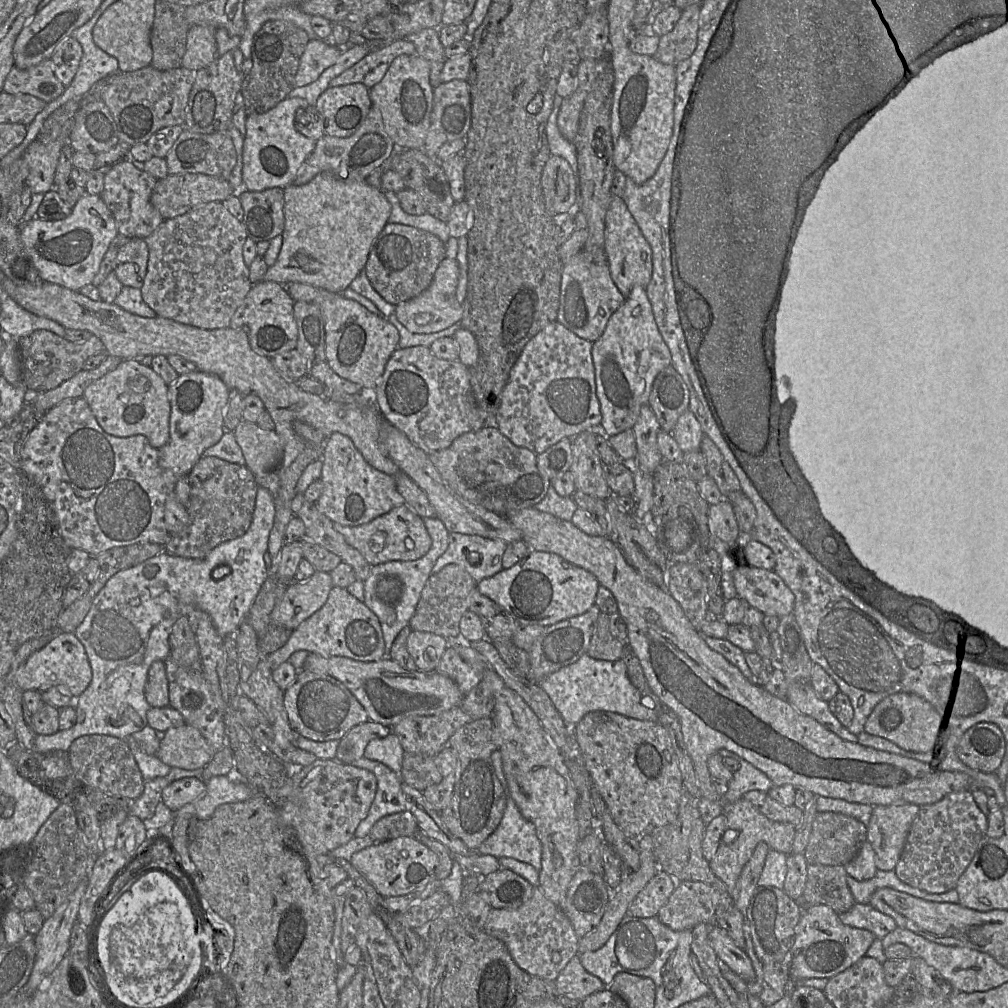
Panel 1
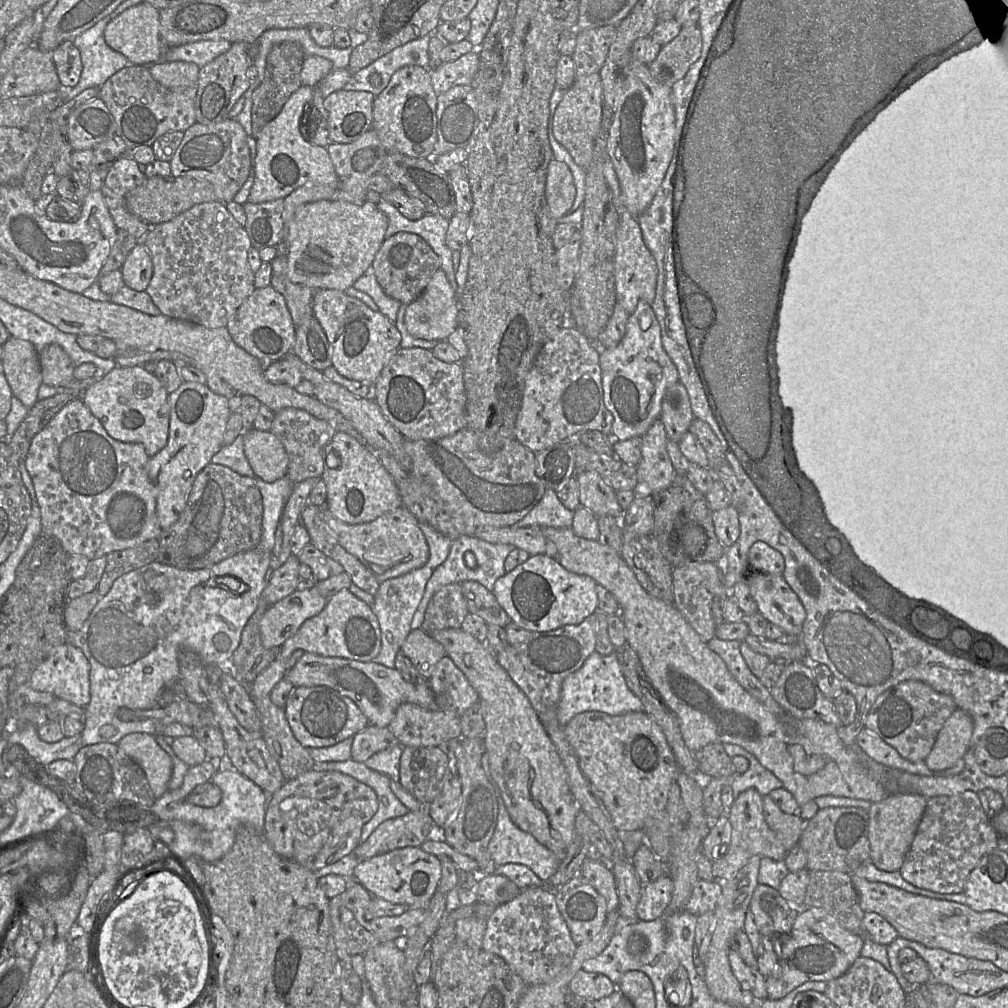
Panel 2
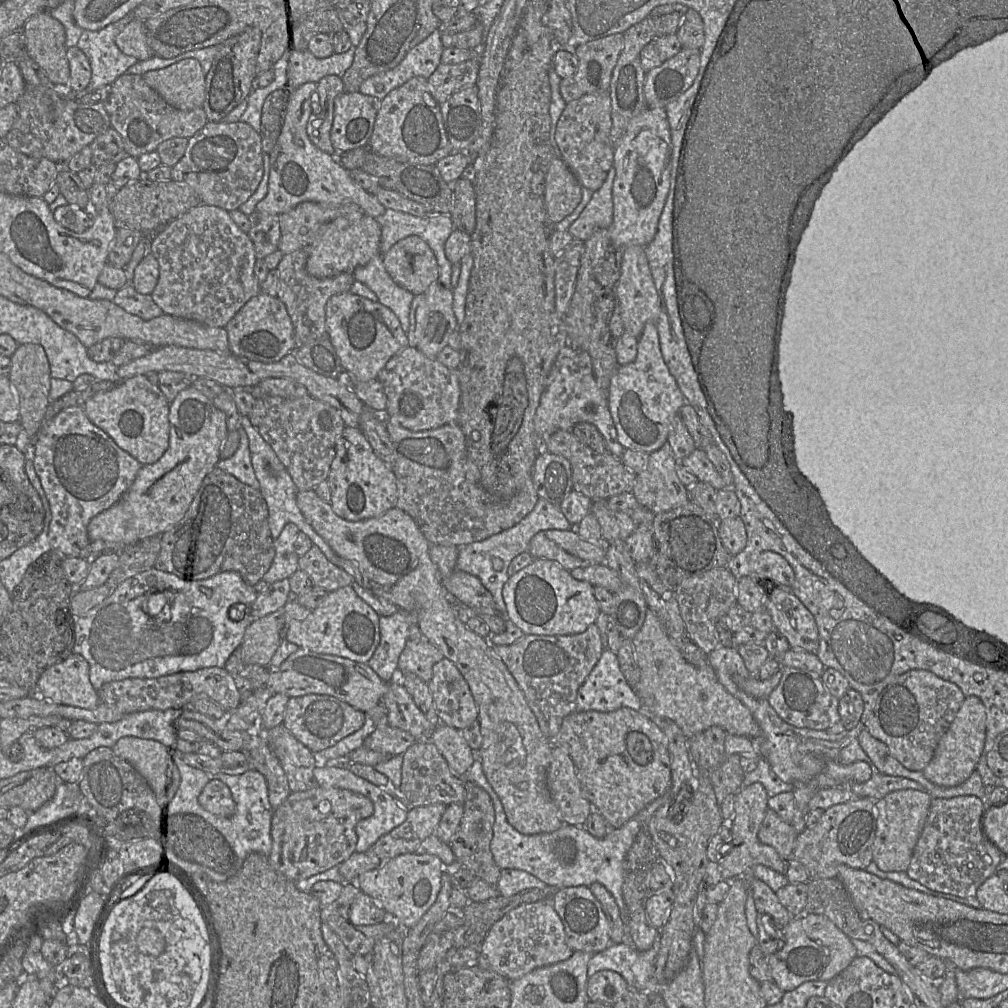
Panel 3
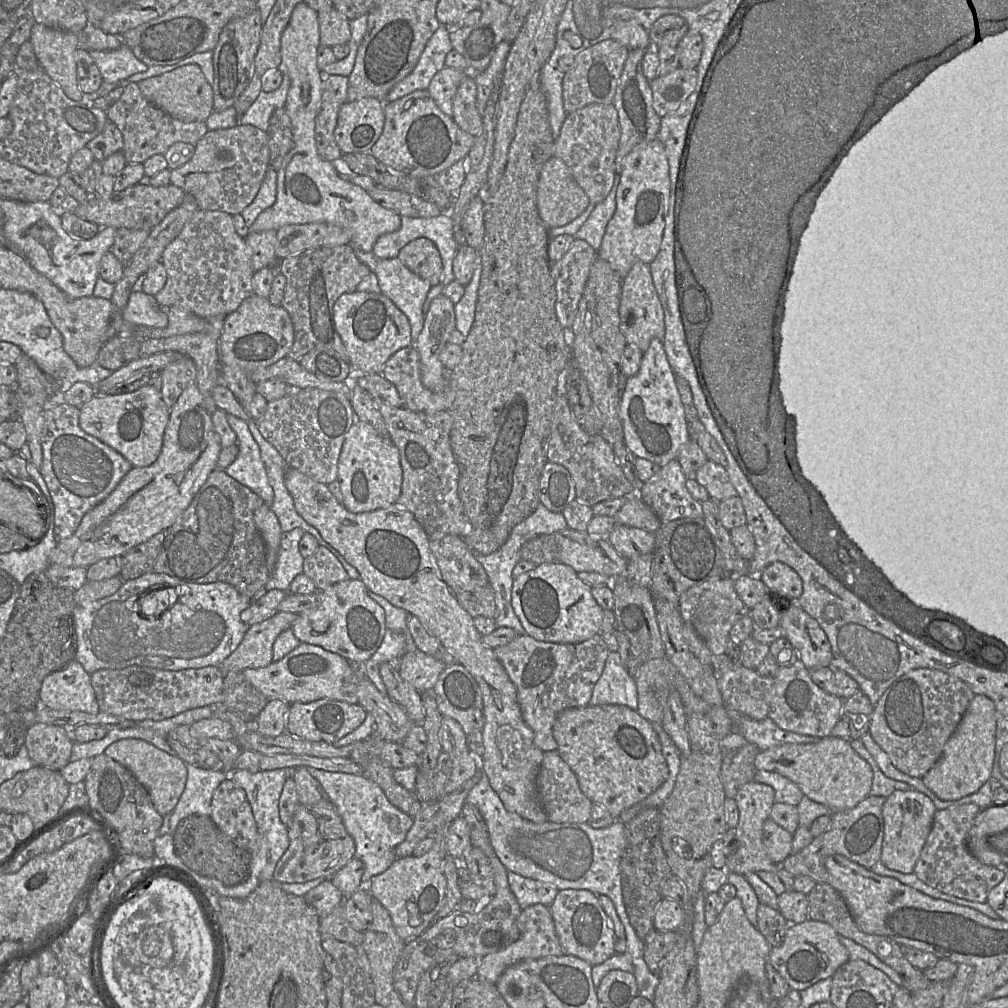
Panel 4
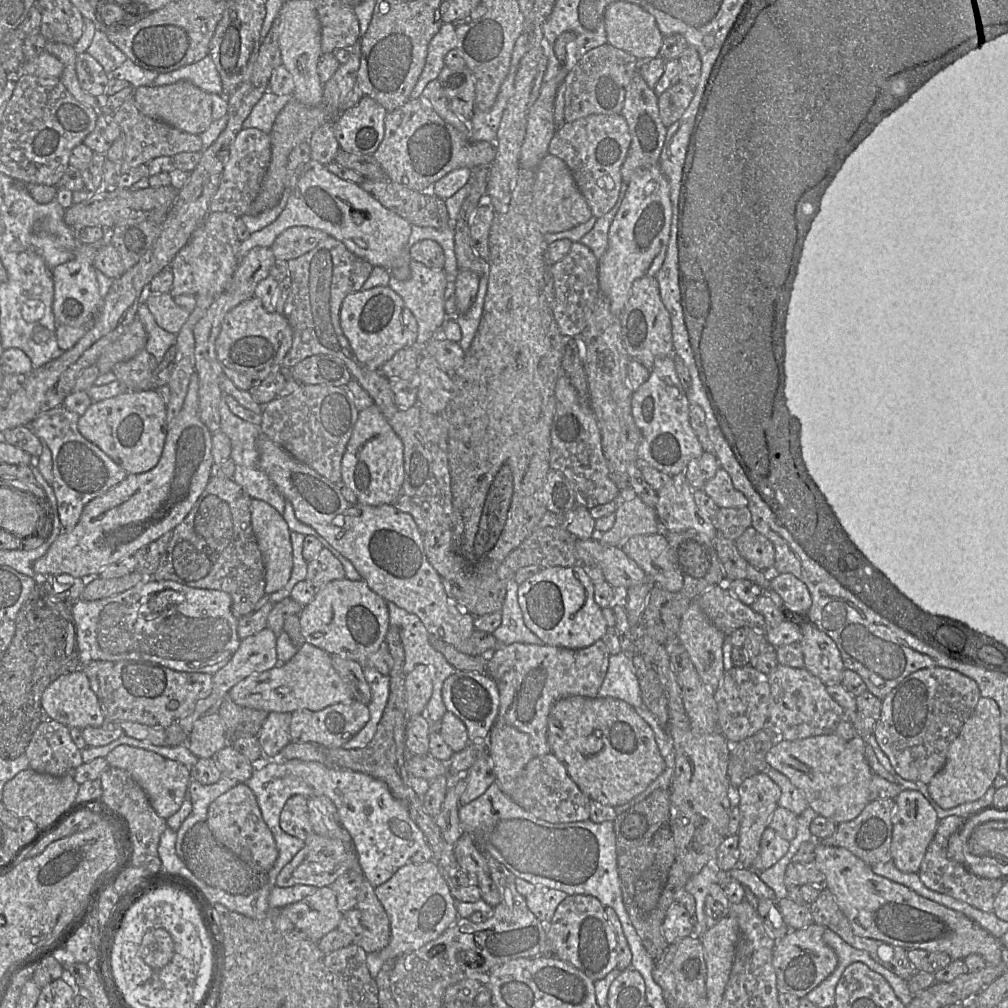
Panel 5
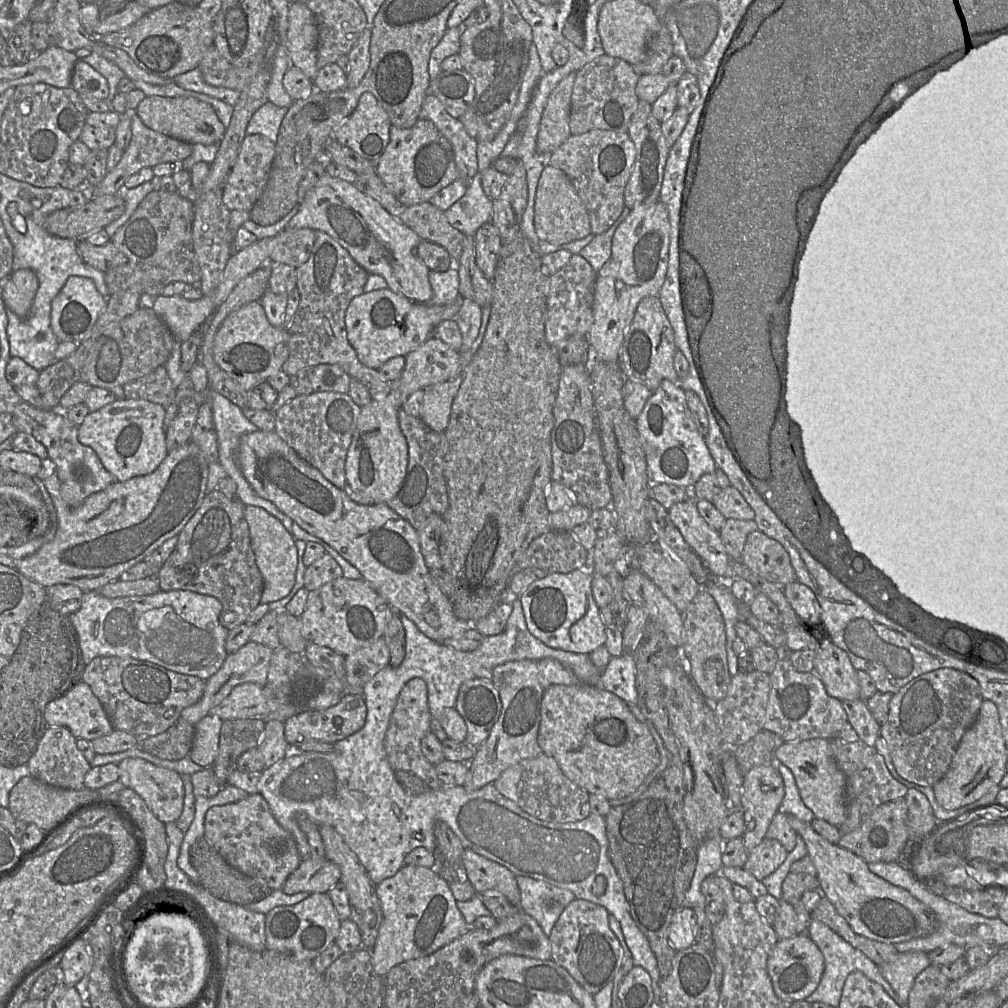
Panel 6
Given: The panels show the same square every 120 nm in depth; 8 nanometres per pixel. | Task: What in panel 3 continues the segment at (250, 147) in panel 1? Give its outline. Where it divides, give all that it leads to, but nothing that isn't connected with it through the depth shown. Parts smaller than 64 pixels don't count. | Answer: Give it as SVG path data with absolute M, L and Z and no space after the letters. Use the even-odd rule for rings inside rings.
M307 82L295 89L288 102L284 124L278 141L270 153L270 172L267 195L257 204L256 210L280 215L301 202L317 202L326 206L344 203L357 204L365 215L377 218L386 208L359 186L336 156L323 152L311 141L307 126L313 114L318 113L317 83Z

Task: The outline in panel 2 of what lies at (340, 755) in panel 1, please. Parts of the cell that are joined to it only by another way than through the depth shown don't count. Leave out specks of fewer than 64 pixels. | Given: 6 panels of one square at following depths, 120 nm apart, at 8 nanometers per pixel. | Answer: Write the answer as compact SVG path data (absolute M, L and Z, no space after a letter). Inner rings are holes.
M368 724L353 736L351 759L366 762L373 754L399 744L388 727Z

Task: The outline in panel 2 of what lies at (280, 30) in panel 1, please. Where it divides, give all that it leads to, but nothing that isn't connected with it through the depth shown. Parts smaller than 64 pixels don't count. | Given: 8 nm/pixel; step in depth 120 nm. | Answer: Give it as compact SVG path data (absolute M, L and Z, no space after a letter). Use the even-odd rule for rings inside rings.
M291 41L274 45L267 55L264 77L252 94L251 136L255 139L261 130L281 112L290 96L302 86L300 74L304 58L301 45Z

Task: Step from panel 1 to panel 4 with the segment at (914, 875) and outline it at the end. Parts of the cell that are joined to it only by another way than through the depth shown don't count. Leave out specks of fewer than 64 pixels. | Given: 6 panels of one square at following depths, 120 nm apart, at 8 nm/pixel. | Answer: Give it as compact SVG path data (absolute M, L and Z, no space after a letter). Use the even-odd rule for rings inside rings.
M974 803L937 810L913 873L945 894L986 903L989 891L1003 880L1006 869L985 865L968 850L968 833L979 811L980 807Z

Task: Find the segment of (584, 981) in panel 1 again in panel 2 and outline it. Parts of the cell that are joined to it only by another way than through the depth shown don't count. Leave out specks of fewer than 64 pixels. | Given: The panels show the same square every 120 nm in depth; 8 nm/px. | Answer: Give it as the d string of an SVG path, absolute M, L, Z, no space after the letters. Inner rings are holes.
M579 970L569 983L568 991L592 1001L611 995L617 986L605 975Z

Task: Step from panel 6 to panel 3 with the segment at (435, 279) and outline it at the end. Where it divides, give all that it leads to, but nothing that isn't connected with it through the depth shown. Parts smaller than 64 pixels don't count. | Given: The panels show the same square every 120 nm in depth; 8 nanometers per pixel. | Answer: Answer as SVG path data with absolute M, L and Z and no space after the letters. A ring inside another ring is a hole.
M377 255L366 265L357 267L353 274L355 281L366 285L376 294L378 302L394 312L407 333L414 295L391 278L384 266L382 256Z

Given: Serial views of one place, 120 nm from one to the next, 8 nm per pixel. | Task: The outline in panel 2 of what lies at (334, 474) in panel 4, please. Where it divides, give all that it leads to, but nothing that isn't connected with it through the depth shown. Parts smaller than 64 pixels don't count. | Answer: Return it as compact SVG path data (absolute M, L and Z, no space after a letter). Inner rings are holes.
M293 407L274 412L270 431L282 442L288 455L287 477L295 484L308 478L321 478L324 471L324 448L336 429L305 410Z

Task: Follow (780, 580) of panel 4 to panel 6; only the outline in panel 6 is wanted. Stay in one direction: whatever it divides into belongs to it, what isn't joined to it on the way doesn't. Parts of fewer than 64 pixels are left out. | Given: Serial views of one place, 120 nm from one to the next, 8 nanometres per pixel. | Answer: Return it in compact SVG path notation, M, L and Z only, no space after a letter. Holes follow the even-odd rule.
M794 581L784 586L783 592L802 623L822 623L820 604L808 586Z

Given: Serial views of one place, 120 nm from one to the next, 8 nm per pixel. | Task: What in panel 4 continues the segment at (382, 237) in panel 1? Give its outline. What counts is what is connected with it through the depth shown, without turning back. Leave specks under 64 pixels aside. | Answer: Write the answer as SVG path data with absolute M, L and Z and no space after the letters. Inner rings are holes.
M418 238L406 244L397 258L410 271L432 286L442 282L442 259L436 245L427 238Z

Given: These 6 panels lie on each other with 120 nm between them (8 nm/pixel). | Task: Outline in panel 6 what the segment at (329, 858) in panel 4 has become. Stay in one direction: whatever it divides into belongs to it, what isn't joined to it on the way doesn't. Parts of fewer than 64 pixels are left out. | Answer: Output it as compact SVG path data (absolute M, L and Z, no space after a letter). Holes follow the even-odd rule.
M302 857L298 868L287 878L282 887L285 894L299 892L327 893L340 881L340 868L327 857Z

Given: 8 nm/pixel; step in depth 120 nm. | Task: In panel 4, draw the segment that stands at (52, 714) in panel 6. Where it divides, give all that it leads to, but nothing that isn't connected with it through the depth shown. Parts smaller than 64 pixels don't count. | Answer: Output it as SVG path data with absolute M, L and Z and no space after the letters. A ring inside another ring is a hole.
M76 661L44 678L39 704L48 709L81 711L91 715L100 712L90 675Z

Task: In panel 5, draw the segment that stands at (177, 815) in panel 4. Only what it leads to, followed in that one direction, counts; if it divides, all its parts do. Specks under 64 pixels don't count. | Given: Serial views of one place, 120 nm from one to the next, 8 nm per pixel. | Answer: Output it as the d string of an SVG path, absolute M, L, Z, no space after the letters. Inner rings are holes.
M221 777L218 782L211 785L203 785L194 779L190 780L188 791L191 796L192 811L177 831L176 840L176 853L182 861L181 846L186 833L196 823L207 821L208 808L210 804L238 783L239 782L235 779L224 777Z

